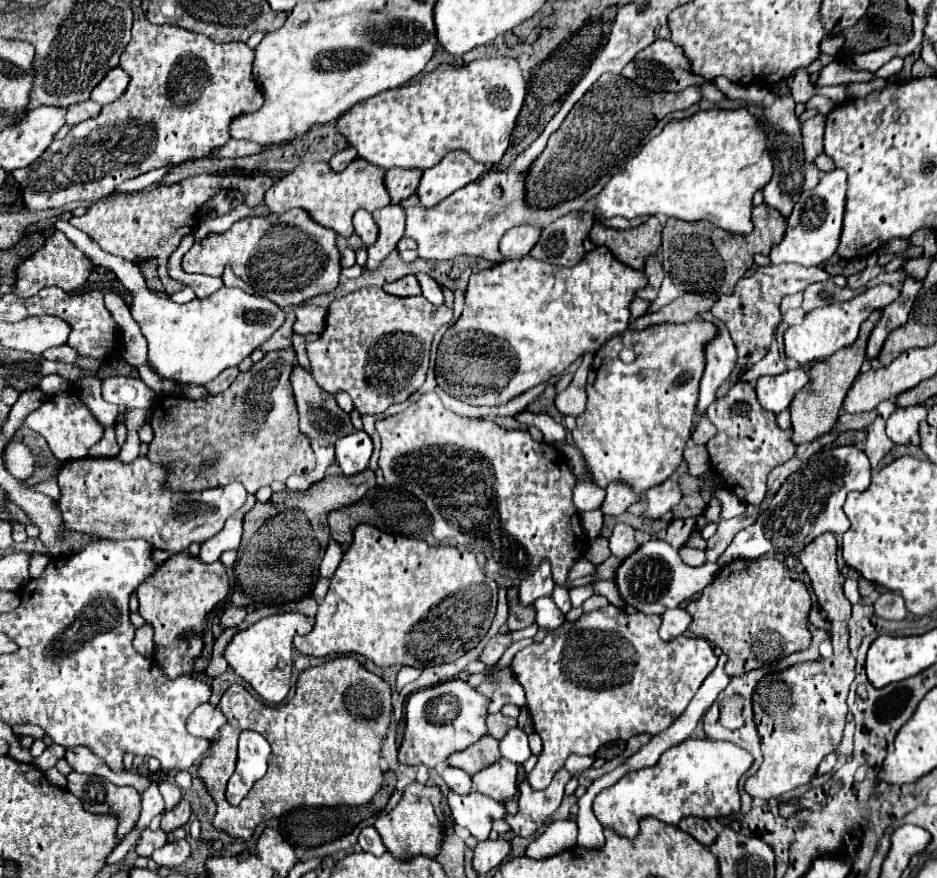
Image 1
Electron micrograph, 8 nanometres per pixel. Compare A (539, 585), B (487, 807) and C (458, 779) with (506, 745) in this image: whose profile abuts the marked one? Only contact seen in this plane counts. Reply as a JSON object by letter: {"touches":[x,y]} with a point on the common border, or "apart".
{"A":"apart","B":"apart","C":"apart"}

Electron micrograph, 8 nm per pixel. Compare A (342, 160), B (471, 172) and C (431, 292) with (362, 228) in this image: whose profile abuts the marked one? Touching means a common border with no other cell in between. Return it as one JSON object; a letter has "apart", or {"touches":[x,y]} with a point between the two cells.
{"A":"apart","B":"apart","C":"apart"}

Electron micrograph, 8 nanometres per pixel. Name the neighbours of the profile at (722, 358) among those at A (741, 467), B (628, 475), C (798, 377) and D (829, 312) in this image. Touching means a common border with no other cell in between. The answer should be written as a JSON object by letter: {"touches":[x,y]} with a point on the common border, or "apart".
{"A":{"touches":[708,406]},"B":{"touches":[705,364]},"C":"apart","D":"apart"}

